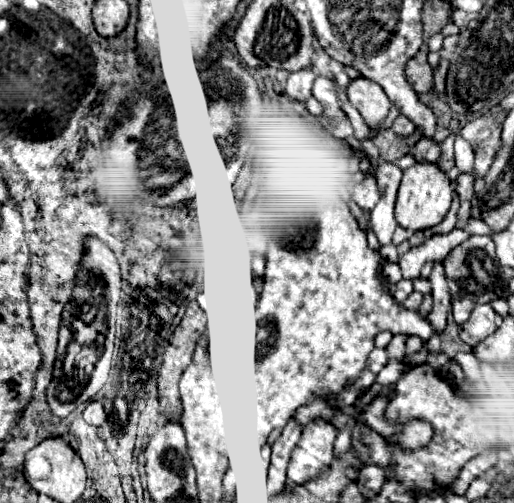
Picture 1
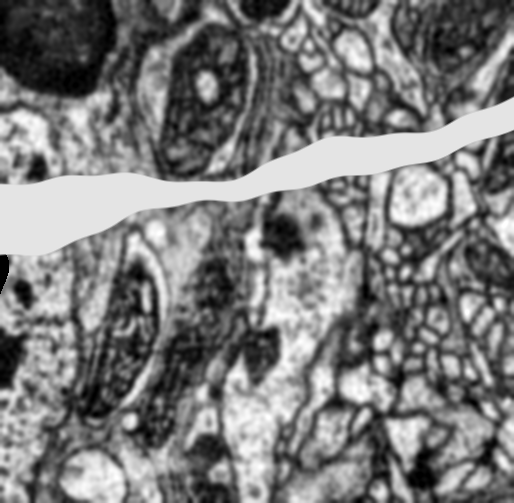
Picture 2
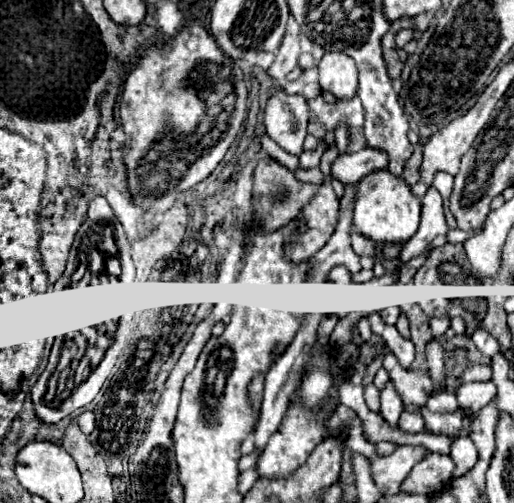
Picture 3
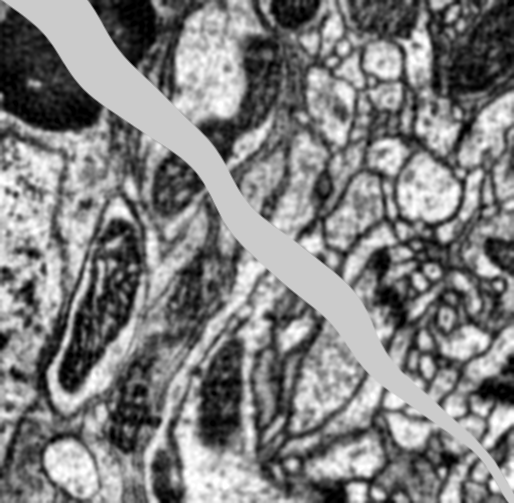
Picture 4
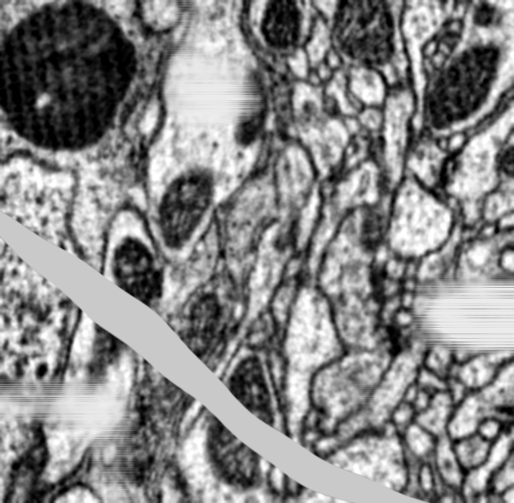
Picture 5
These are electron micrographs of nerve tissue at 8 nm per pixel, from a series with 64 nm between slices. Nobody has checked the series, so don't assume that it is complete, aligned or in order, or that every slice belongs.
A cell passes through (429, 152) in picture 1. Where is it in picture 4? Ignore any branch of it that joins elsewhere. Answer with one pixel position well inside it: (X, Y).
(385, 156)

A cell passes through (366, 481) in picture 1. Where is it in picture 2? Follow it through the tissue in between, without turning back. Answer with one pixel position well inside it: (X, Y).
(379, 492)

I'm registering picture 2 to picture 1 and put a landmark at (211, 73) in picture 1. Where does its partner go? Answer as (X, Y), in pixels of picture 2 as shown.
(202, 35)

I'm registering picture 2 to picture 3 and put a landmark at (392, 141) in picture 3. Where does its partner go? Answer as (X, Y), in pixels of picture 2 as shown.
(410, 106)

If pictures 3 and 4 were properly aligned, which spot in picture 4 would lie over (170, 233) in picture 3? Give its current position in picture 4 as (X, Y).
(191, 237)

